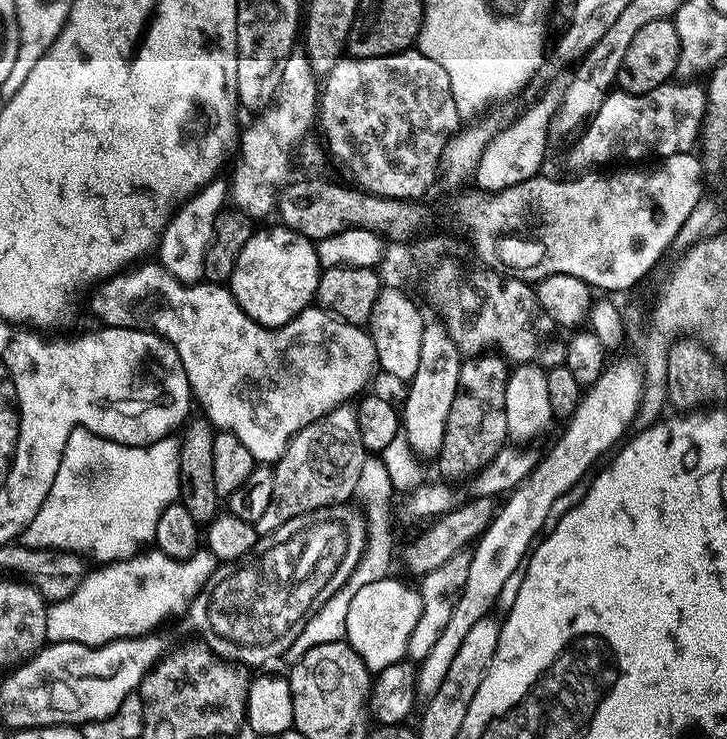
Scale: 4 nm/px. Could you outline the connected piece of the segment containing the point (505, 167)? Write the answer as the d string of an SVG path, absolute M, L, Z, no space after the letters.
M546 88L514 122L502 129L492 140L488 140L479 166L474 173L475 184L481 191L500 192L507 186L517 185L537 175L548 150L548 134L551 135L554 116L564 100L566 88Z

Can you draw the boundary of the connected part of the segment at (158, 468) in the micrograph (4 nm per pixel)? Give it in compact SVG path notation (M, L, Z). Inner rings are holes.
M76 425L67 435L66 446L58 458L58 473L54 476L46 501L39 508L42 512L40 518L50 522L48 547L63 550L65 546L78 546L78 542L110 540L110 524L138 524L138 490L144 490L144 484L152 484L152 488L160 492L160 500L175 503L180 495L180 443L177 437L171 435L156 443L131 447Z

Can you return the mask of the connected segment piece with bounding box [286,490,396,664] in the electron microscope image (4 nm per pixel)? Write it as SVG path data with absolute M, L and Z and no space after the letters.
M354 490L351 501L353 505L360 511L361 517L365 523L365 538L362 558L359 559L358 566L355 567L354 572L350 578L335 592L319 608L313 616L309 616L300 630L299 635L292 640L292 643L287 645L286 657L288 656L289 663L296 663L304 656L306 650L313 649L314 646L325 645L326 642L334 642L345 639L346 615L350 608L350 601L357 594L358 590L363 586L368 586L373 582L387 579L390 566L392 564L392 556L394 554L394 538L396 538L396 528L380 528L380 524L372 524L368 510L366 509L366 502L362 500L360 492Z

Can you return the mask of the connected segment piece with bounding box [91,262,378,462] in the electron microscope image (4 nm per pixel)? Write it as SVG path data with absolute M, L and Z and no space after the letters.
M159 262L143 264L133 267L131 271L125 270L117 275L109 276L107 280L103 281L91 293L91 295L93 294L93 314L101 320L99 322L101 325L109 328L138 328L145 332L155 332L156 335L171 342L174 350L178 350L178 358L182 358L182 366L186 370L186 378L192 387L195 403L198 408L205 412L201 413L206 417L208 423L212 425L213 429L234 434L234 438L239 438L242 446L246 446L246 450L250 450L250 454L257 462L275 462L279 460L293 436L298 435L302 429L310 426L318 418L322 418L327 412L332 412L335 408L347 405L353 398L359 397L367 389L364 387L371 382L372 375L377 375L378 365L376 363L374 342L361 325L347 324L339 316L334 316L319 306L309 306L302 309L293 320L286 322L281 328L267 328L258 322L254 322L240 309L238 302L232 297L231 287L225 286L223 283L209 282L184 284L180 280L174 279Z

